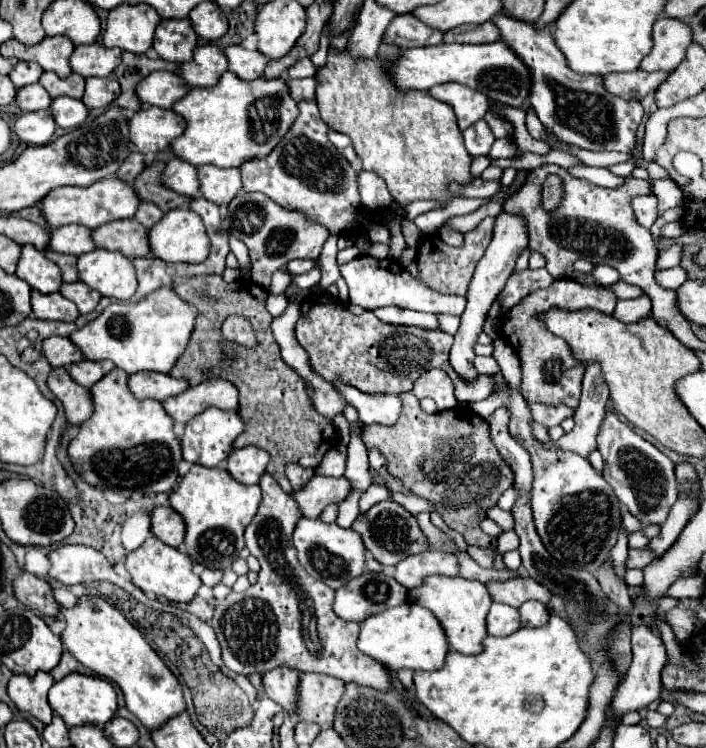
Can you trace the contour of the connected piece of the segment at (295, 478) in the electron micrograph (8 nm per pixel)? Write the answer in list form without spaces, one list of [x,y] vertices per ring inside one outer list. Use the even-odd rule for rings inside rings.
[[[288,464],[286,466],[286,476],[288,476],[292,488],[300,490],[300,486],[304,486],[304,482],[308,482],[308,478],[314,476],[314,470],[312,468],[302,468],[298,464]]]

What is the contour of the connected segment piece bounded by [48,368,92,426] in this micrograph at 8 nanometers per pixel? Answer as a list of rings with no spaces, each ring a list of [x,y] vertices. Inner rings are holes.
[[[54,368],[48,376],[50,392],[62,402],[66,422],[70,426],[80,426],[92,416],[92,402],[86,388],[68,378],[66,368]]]

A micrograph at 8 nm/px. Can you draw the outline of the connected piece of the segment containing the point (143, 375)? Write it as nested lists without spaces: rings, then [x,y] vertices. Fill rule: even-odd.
[[[140,372],[128,378],[128,386],[132,396],[138,400],[152,398],[164,402],[166,398],[184,392],[188,388],[188,382],[184,382],[182,378],[168,378],[168,374],[160,372]]]

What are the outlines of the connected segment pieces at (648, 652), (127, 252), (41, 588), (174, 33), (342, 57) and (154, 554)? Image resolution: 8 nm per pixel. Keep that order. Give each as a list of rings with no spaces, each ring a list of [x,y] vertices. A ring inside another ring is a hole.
[[[636,626],[636,630],[632,630],[632,654],[634,654],[634,660],[628,668],[628,672],[624,674],[616,694],[614,694],[614,700],[612,700],[612,724],[614,730],[618,728],[620,720],[624,714],[628,712],[634,712],[634,710],[640,710],[644,706],[648,706],[650,702],[654,702],[656,698],[660,698],[660,670],[666,662],[666,648],[664,648],[664,642],[662,638],[656,638],[656,634],[652,632],[652,628],[644,630],[644,626]]]
[[[114,220],[92,230],[92,240],[98,248],[120,250],[126,258],[142,258],[150,254],[148,230],[136,220]]]
[[[22,570],[14,582],[12,582],[12,588],[14,588],[14,594],[16,594],[16,600],[20,604],[24,604],[26,608],[38,612],[38,614],[44,614],[44,616],[58,616],[58,604],[52,596],[52,588],[46,580]]]
[[[162,20],[154,34],[154,50],[168,62],[188,62],[196,48],[196,32],[190,22],[184,20]]]
[[[330,50],[326,66],[318,70],[316,78],[316,102],[324,122],[330,130],[350,136],[364,170],[384,178],[396,204],[436,200],[446,206],[456,198],[448,190],[452,182],[464,186],[474,180],[470,174],[472,156],[464,146],[452,108],[428,98],[428,92],[396,94],[380,70],[378,58],[352,62],[346,50]]]
[[[150,536],[140,548],[126,556],[126,570],[130,572],[132,584],[146,596],[166,598],[168,602],[190,602],[202,586],[200,578],[192,572],[190,558],[186,554],[180,554],[176,548],[166,546],[156,536]]]

